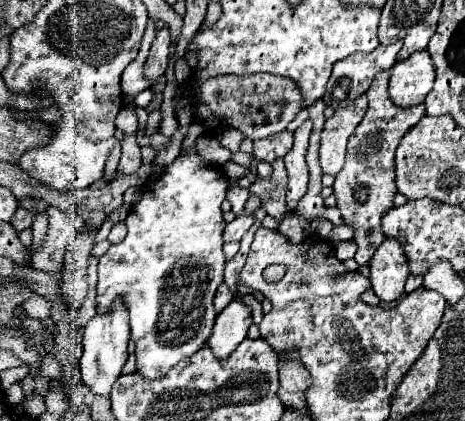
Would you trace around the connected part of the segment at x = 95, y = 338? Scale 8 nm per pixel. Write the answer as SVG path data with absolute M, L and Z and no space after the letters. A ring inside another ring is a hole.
M113 305L113 313L109 315L95 315L87 327L85 327L85 353L81 359L81 377L83 383L95 393L95 395L109 395L113 383L121 377L123 365L129 357L127 345L129 345L129 313L121 309L121 305Z

